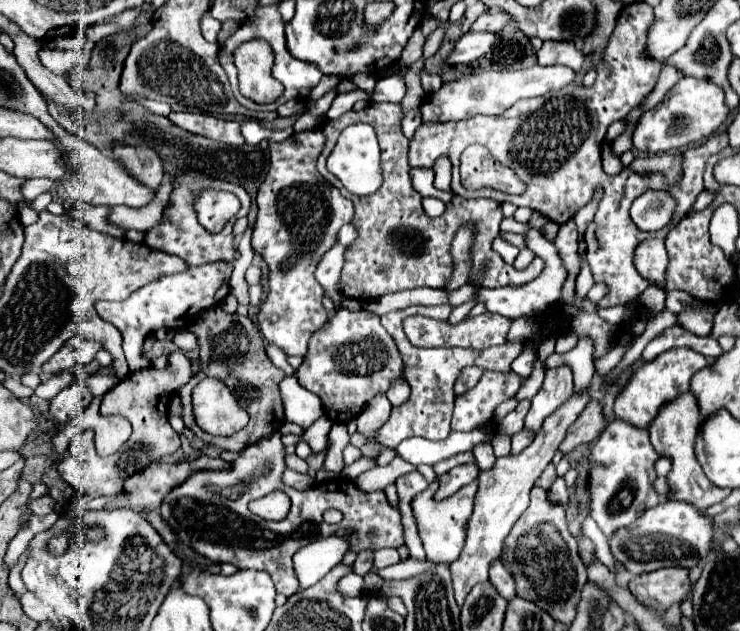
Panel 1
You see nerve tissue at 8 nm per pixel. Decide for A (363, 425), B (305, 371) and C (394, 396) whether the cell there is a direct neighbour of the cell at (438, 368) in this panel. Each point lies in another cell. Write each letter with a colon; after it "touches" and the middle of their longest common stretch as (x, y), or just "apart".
A: touches (382, 424)
B: touches (394, 343)
C: touches (409, 392)

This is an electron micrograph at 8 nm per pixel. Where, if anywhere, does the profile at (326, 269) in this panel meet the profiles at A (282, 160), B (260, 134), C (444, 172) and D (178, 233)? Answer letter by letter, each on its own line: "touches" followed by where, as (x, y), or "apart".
A: touches (317, 267)
B: apart
C: apart
D: apart

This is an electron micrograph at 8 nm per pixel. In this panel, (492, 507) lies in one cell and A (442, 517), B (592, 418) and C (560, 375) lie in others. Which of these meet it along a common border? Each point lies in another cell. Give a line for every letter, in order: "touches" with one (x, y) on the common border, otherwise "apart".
A: touches (467, 522)
B: touches (572, 423)
C: touches (552, 414)

